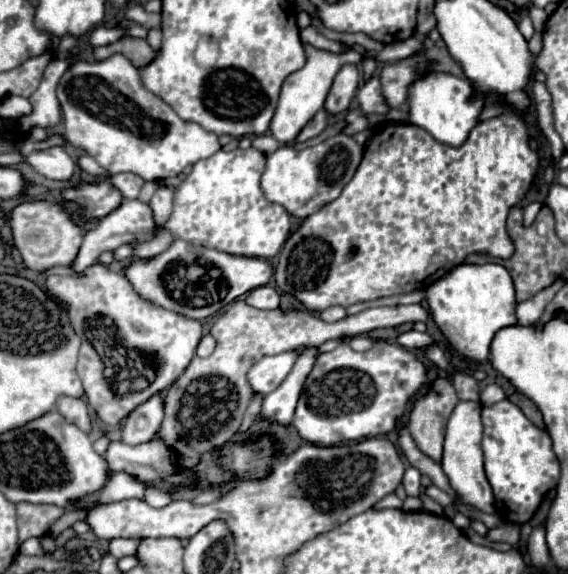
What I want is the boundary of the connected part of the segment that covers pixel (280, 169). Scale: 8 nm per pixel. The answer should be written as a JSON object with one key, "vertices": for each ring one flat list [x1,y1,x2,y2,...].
{"vertices":[[336,134,302,150,286,144,266,156,266,168,260,178,260,186,270,202,282,204,292,216,304,220,340,196,342,188,356,174,360,162,362,148,346,134]]}

